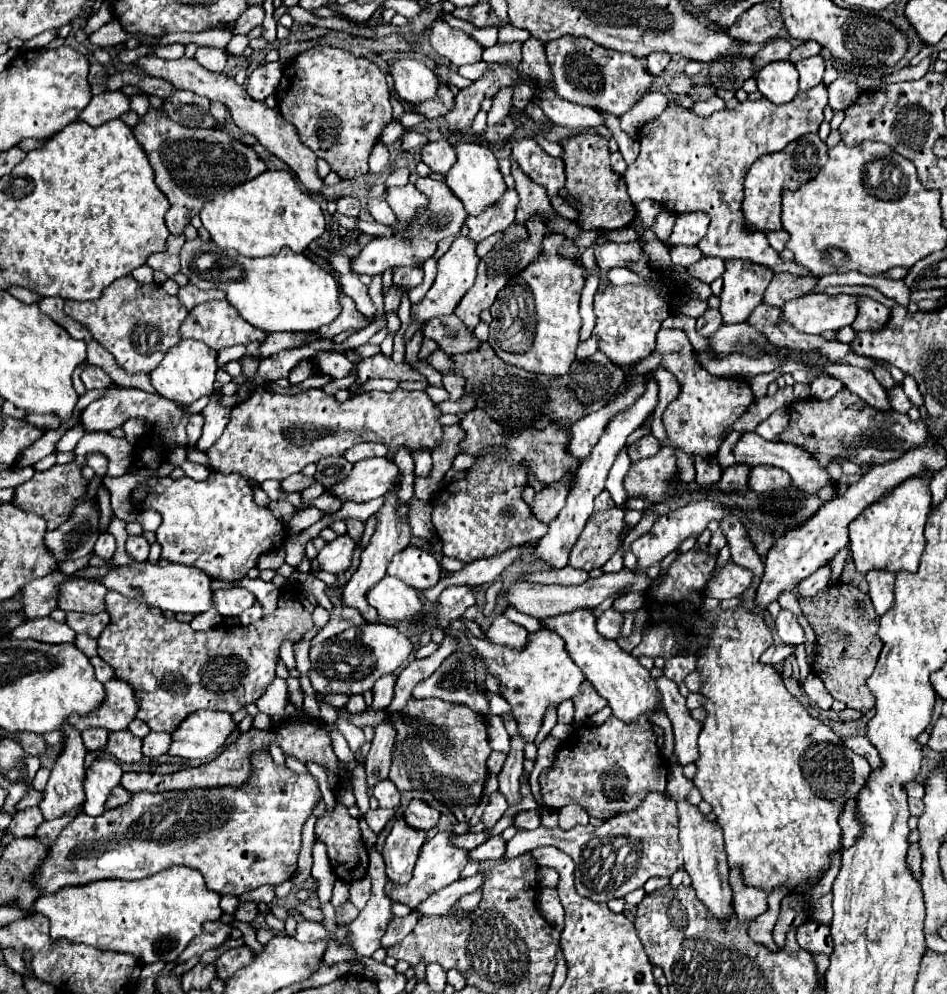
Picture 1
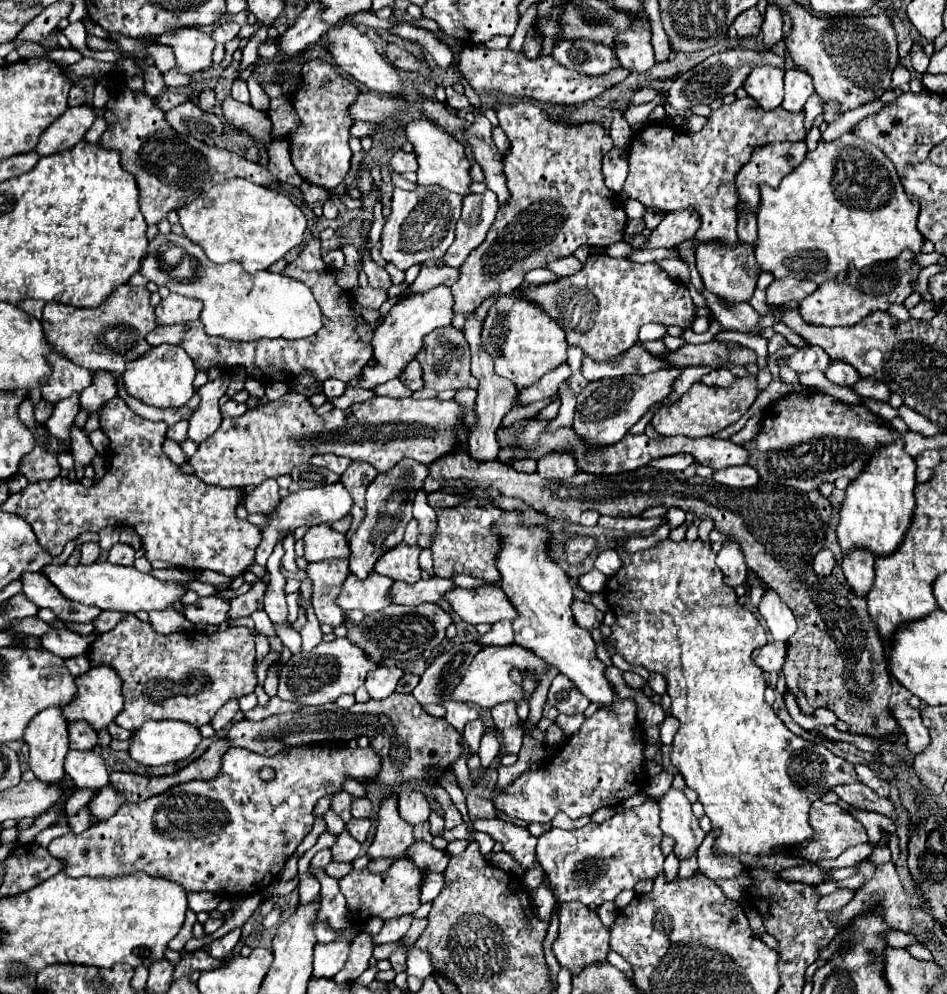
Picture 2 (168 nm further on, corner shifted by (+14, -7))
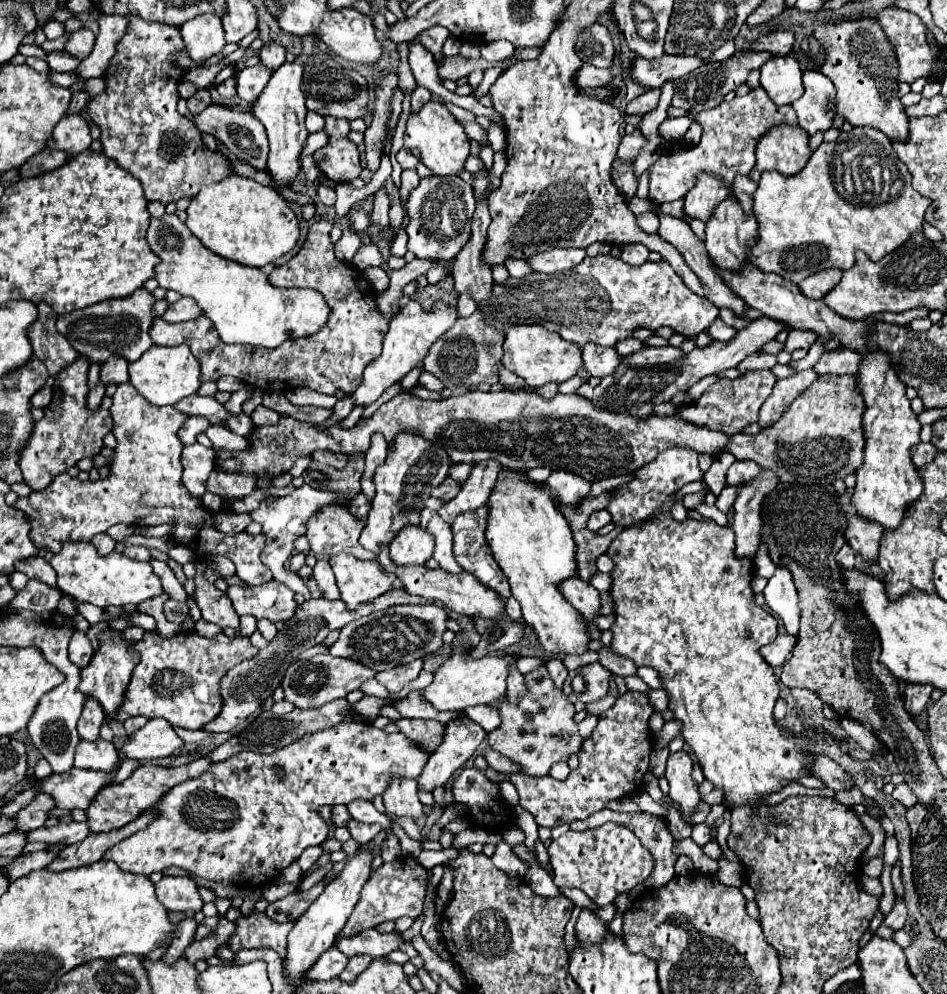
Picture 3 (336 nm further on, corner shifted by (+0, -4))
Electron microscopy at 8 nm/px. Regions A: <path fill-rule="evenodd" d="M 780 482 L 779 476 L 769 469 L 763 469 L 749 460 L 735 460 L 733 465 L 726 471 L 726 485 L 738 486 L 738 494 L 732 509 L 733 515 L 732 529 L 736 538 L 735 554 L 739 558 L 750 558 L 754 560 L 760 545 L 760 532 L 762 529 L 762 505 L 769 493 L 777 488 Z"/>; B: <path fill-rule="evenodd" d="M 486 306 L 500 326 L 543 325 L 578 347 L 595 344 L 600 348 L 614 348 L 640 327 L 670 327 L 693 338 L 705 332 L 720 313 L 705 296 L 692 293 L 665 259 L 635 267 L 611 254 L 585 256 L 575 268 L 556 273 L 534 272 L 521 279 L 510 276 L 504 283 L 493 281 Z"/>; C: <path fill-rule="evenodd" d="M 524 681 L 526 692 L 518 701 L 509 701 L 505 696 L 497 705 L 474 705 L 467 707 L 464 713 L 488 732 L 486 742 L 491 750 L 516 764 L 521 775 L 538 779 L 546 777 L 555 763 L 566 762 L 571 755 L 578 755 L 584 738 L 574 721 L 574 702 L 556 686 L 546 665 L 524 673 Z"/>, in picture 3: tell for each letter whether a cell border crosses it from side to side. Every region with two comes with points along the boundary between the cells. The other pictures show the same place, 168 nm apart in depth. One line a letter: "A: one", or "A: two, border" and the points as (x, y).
A: two, border (761, 467), (752, 479), (739, 487)
B: one
C: two, border (495, 705), (500, 723), (488, 732)

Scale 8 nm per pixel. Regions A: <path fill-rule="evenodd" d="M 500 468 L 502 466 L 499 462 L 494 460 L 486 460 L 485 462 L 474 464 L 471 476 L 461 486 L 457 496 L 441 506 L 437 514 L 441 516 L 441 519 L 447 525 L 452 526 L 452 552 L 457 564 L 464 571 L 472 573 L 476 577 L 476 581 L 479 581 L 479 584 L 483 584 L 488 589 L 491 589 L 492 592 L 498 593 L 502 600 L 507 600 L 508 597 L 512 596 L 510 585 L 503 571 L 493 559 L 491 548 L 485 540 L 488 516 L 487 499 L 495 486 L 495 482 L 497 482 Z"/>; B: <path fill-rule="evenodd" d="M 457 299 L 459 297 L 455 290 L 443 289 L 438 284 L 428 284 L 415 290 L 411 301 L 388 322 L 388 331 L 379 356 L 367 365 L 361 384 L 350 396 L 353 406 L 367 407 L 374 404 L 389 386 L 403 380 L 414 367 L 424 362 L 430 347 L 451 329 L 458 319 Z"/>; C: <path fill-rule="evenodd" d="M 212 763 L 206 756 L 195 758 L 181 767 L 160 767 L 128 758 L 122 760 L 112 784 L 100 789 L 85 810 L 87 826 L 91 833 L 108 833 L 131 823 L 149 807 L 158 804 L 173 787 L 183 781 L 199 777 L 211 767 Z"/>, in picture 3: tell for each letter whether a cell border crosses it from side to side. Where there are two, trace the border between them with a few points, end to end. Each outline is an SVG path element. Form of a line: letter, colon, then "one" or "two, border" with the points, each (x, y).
A: two, border (485, 506), (461, 512), (454, 519), (452, 525)
B: two, border (411, 300), (413, 299), (425, 311), (430, 311), (438, 302), (455, 308)
C: two, border (142, 762), (127, 778), (112, 783)

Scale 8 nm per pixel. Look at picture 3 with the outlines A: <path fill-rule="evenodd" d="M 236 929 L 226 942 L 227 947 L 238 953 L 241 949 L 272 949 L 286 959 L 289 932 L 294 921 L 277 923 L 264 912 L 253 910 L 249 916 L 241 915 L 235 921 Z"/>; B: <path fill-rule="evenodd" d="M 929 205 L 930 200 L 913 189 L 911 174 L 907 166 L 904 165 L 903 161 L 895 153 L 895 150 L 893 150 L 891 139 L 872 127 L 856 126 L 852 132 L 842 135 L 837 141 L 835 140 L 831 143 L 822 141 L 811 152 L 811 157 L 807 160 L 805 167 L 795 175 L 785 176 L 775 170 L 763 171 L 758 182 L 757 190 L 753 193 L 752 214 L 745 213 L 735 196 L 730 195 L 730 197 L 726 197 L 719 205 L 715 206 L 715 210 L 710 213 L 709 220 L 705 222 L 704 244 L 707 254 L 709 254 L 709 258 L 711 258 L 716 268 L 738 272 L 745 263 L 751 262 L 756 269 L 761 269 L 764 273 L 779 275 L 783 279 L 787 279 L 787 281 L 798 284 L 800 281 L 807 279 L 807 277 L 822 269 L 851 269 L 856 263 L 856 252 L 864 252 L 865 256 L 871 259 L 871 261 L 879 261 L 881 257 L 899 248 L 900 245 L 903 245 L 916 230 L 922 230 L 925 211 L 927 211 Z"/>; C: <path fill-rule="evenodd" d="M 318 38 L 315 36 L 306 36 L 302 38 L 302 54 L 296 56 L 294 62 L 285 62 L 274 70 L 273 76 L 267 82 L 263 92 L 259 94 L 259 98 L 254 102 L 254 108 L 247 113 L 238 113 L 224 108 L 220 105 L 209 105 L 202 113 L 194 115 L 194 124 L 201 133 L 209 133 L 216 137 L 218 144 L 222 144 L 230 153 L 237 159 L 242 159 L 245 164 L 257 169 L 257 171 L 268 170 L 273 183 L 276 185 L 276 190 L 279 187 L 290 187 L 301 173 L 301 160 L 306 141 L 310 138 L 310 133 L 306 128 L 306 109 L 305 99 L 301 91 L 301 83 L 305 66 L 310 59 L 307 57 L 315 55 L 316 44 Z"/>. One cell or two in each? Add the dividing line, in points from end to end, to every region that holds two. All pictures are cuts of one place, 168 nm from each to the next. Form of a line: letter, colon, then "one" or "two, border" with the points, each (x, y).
A: one
B: two, border (752, 213), (756, 220), (757, 228), (755, 241), (747, 253), (748, 261)
C: two, border (251, 111), (266, 132), (269, 145), (267, 169)

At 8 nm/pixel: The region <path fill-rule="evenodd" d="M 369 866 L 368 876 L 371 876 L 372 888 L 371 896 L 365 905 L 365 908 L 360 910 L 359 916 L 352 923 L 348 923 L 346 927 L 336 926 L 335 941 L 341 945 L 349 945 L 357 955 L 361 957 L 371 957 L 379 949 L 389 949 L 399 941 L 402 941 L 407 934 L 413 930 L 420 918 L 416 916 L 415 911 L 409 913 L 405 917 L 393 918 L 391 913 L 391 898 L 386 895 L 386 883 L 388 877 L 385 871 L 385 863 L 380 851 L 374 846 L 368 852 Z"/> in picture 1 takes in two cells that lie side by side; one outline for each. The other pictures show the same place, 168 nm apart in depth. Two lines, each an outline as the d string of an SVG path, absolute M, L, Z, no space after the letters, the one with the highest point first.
M374 846L368 852L369 866L368 876L371 876L372 888L371 896L365 905L365 908L360 910L359 916L352 923L348 923L346 927L336 926L335 941L341 945L349 945L357 955L361 957L371 957L379 949L380 940L387 929L387 925L391 922L393 914L391 913L391 898L386 895L386 883L388 877L385 871L385 863L380 851Z
M415 911L409 913L405 917L391 918L391 922L387 925L385 933L380 940L380 947L383 949L389 949L399 941L402 941L407 934L413 930L413 927L417 925L420 918L416 916Z

